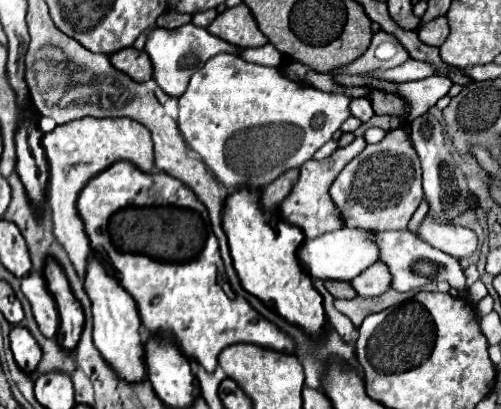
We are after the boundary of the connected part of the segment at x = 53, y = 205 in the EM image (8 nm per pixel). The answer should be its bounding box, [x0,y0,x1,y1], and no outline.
[42,117,154,279]

